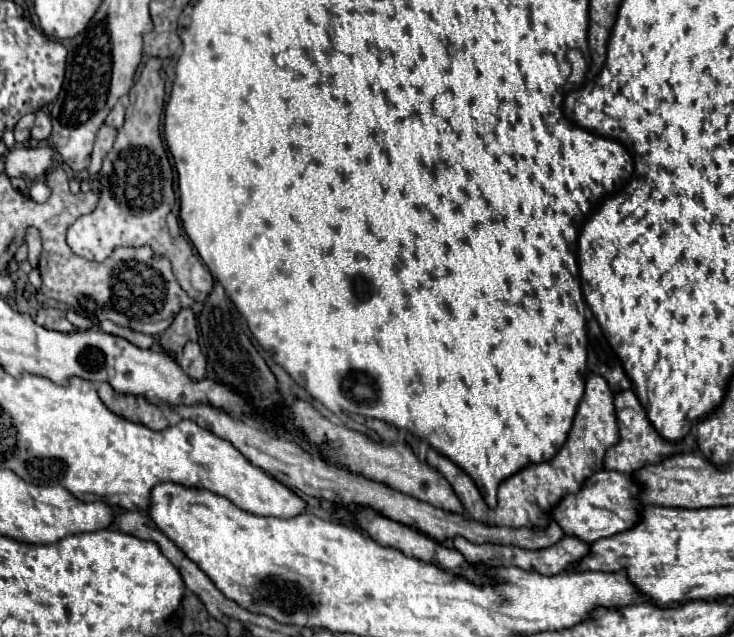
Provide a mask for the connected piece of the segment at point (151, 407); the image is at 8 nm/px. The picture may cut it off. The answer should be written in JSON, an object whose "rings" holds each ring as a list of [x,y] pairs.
{"rings":[[[100,383],[98,393],[100,393],[100,399],[104,401],[104,405],[112,413],[116,413],[124,419],[130,419],[134,423],[142,423],[142,425],[156,429],[156,431],[168,427],[168,421],[166,421],[162,409],[158,405],[146,401],[144,397],[116,393],[108,383]]]}

